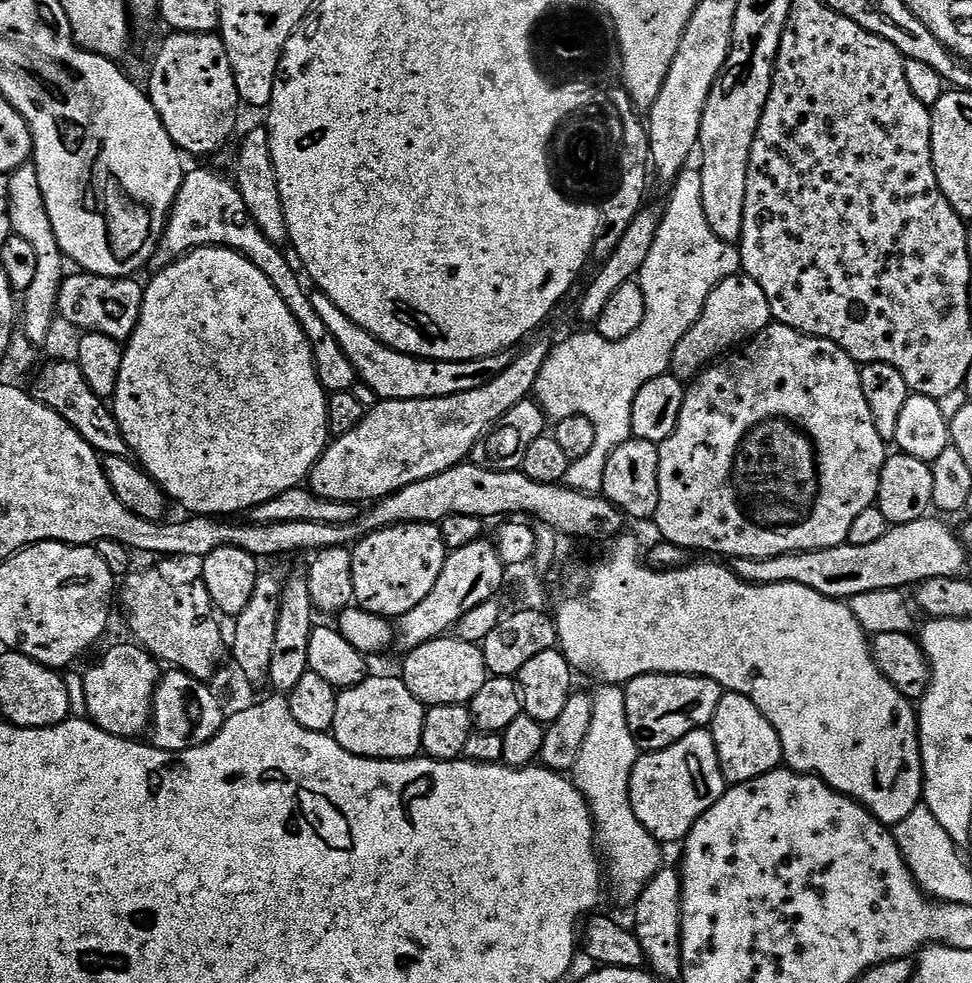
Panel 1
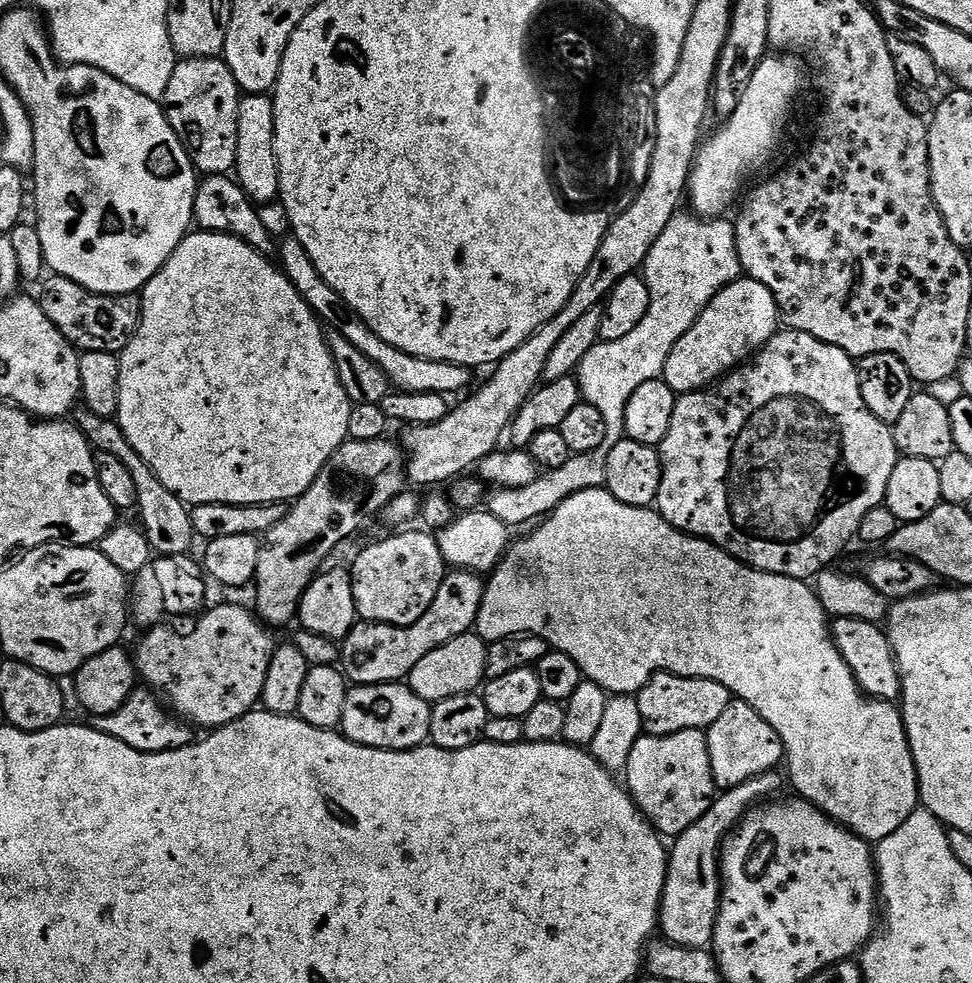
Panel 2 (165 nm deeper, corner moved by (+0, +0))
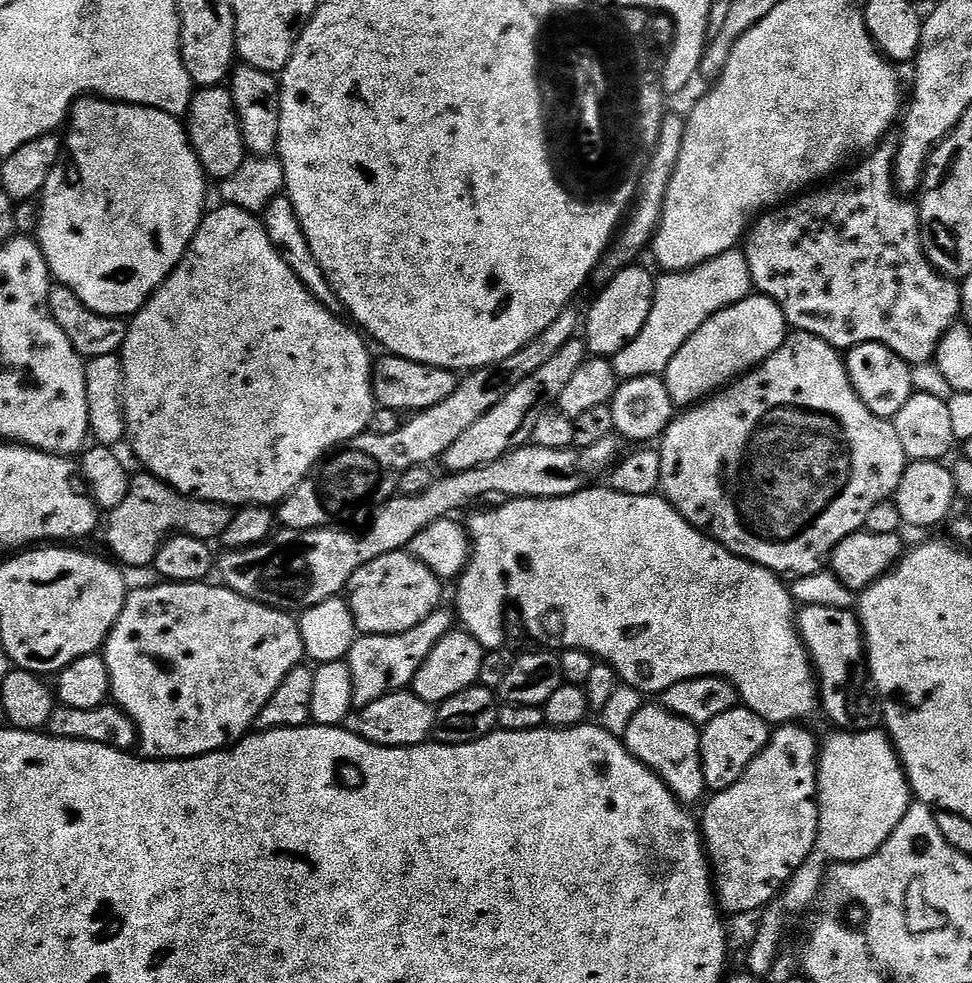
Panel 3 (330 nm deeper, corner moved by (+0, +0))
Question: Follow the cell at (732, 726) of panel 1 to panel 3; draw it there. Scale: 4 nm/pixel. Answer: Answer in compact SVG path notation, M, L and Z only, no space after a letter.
M737 706L718 714L710 723L700 728L700 749L702 750L702 770L706 778L706 789L715 794L734 786L738 778L758 758L758 754L768 745L770 725L754 710Z

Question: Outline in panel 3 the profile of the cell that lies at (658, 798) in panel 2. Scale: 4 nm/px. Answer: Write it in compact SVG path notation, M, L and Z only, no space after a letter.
M648 702L642 710L638 710L638 714L634 714L622 739L630 754L651 772L658 774L658 778L662 778L662 782L676 795L681 805L699 805L705 799L706 778L702 770L700 728L697 725L691 724L686 718L678 718L678 714L666 710L663 703Z

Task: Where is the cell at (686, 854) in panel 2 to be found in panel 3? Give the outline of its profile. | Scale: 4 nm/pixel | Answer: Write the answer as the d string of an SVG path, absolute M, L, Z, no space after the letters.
M796 722L779 725L769 735L768 745L760 751L758 758L746 766L742 778L738 778L734 786L715 793L712 801L709 799L703 805L704 851L710 865L716 899L725 913L733 912L740 916L743 912L756 914L765 909L783 892L785 884L814 850L820 817L820 807L816 801L819 761L818 736L816 740L814 733L807 732L804 726Z

